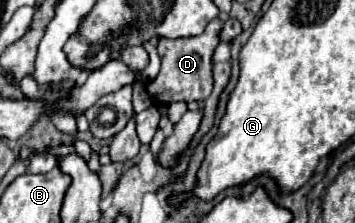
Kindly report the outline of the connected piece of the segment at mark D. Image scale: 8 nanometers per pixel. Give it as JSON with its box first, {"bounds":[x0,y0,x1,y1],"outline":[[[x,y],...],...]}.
{"bounds":[147,19,223,105],"outline":[[[213,19],[207,25],[207,29],[197,37],[159,39],[157,51],[159,51],[159,57],[161,57],[161,71],[159,71],[157,79],[147,85],[147,91],[155,101],[159,101],[163,105],[169,105],[169,103],[175,103],[175,101],[191,103],[191,101],[203,101],[203,99],[209,97],[209,93],[213,89],[211,57],[213,57],[215,47],[219,45],[221,27],[223,27],[223,21]]]}

